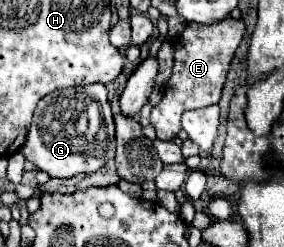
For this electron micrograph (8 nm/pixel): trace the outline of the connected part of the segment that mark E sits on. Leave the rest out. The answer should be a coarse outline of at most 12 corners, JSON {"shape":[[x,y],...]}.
{"shape":[[243,20],[189,22],[155,120],[217,104]]}

